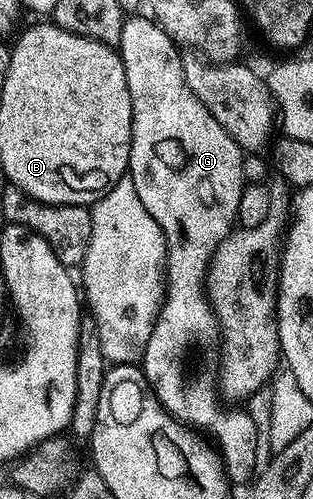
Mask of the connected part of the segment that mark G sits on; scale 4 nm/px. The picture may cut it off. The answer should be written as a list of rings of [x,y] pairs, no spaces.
[[[144,16],[126,17],[125,27],[121,33],[121,45],[119,53],[123,60],[123,68],[127,72],[127,88],[131,92],[131,112],[133,113],[133,127],[131,128],[131,156],[129,157],[129,169],[127,176],[135,184],[135,192],[139,192],[139,200],[143,200],[143,208],[147,208],[149,215],[155,220],[155,224],[159,224],[159,228],[165,237],[165,268],[163,271],[163,301],[161,310],[157,313],[157,319],[153,325],[151,332],[151,340],[147,340],[147,348],[145,349],[145,357],[143,359],[143,369],[145,378],[149,381],[149,389],[153,391],[162,409],[166,411],[173,419],[181,423],[183,427],[192,428],[194,431],[206,430],[211,437],[217,441],[216,449],[219,451],[221,461],[225,464],[226,475],[234,483],[248,483],[254,477],[257,466],[257,426],[253,423],[253,418],[245,410],[228,410],[227,407],[221,406],[222,391],[219,389],[219,375],[223,369],[223,331],[221,323],[218,321],[217,313],[213,310],[211,301],[207,293],[207,275],[213,261],[213,254],[216,253],[220,244],[235,229],[237,213],[239,212],[239,196],[243,187],[246,185],[243,176],[243,168],[241,167],[241,159],[243,151],[237,142],[223,128],[223,124],[219,124],[219,120],[215,120],[215,116],[211,116],[211,112],[207,112],[207,108],[203,108],[203,104],[199,104],[199,96],[195,96],[191,92],[191,88],[187,84],[187,80],[183,76],[183,56],[180,55],[178,43],[167,36],[167,32],[163,27],[158,26],[152,17]]]

